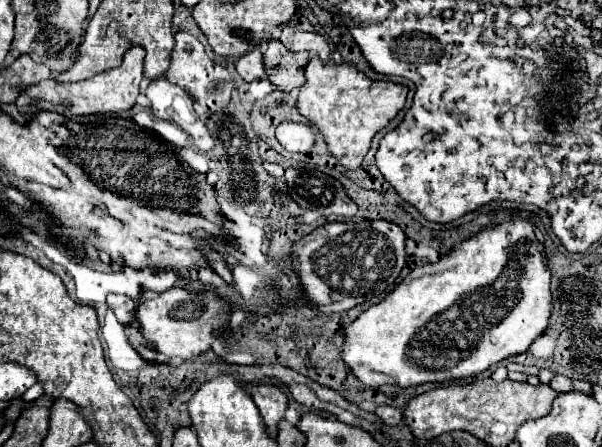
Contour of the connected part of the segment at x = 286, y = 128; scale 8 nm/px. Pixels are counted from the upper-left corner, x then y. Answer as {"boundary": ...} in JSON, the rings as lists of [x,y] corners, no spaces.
{"boundary":[[[282,123],[276,129],[276,139],[286,151],[306,153],[314,145],[314,129],[300,123]]]}

